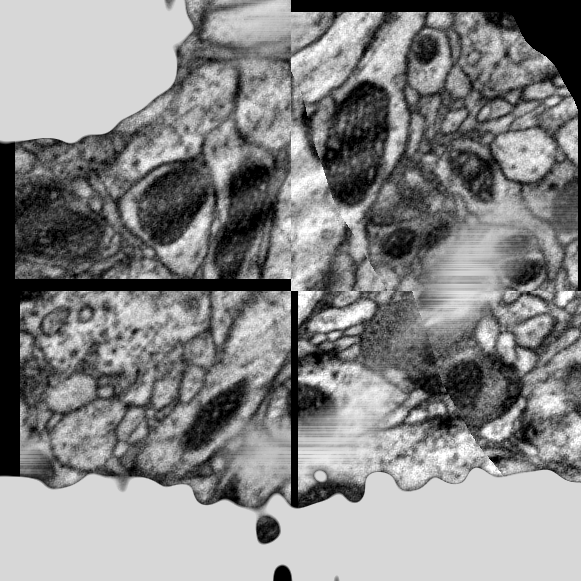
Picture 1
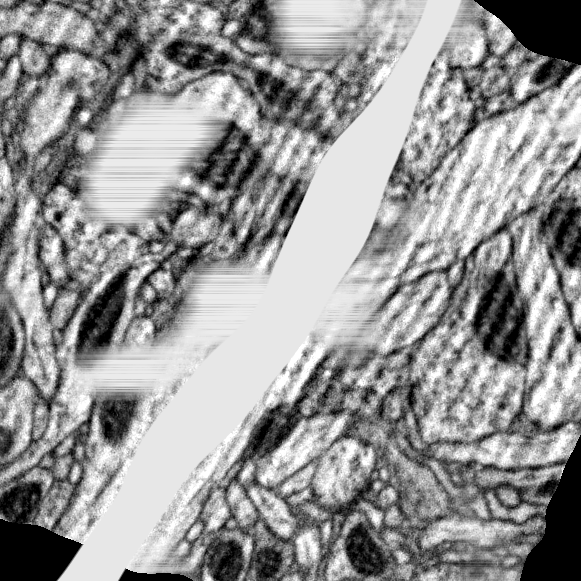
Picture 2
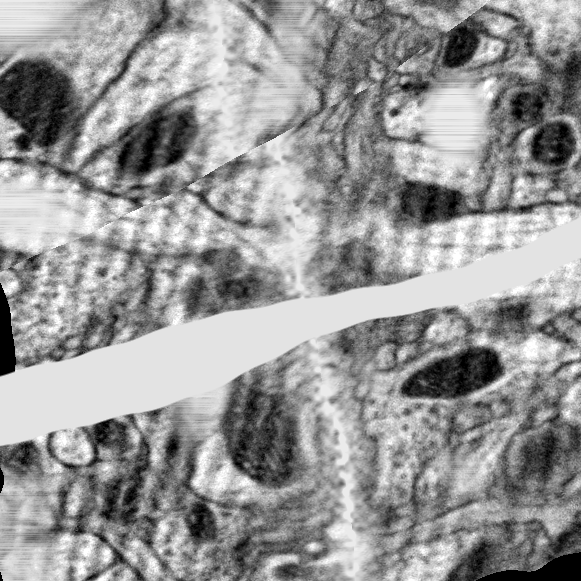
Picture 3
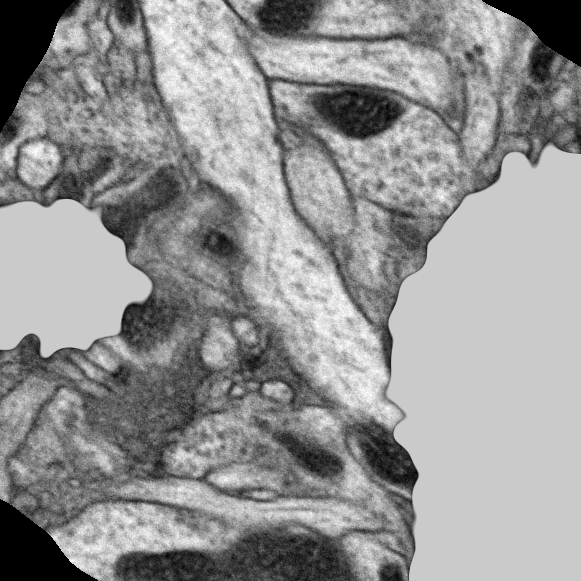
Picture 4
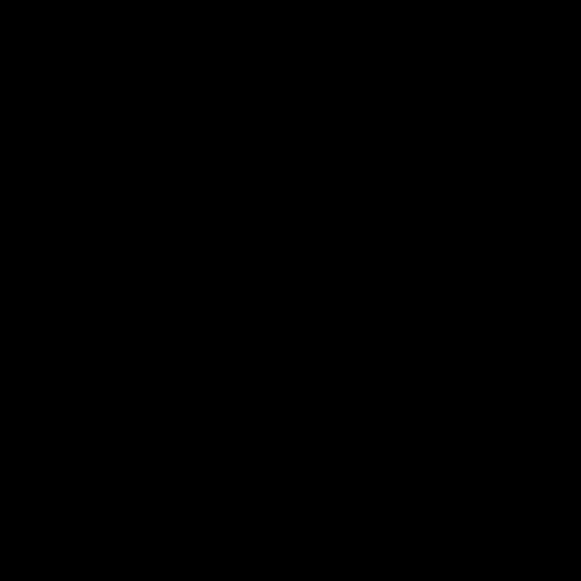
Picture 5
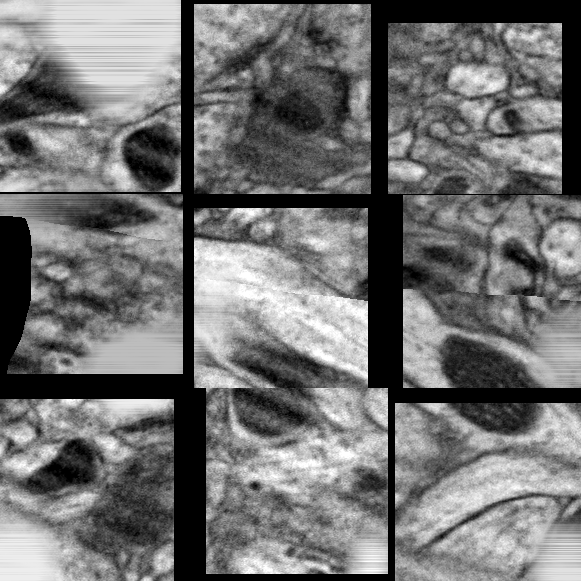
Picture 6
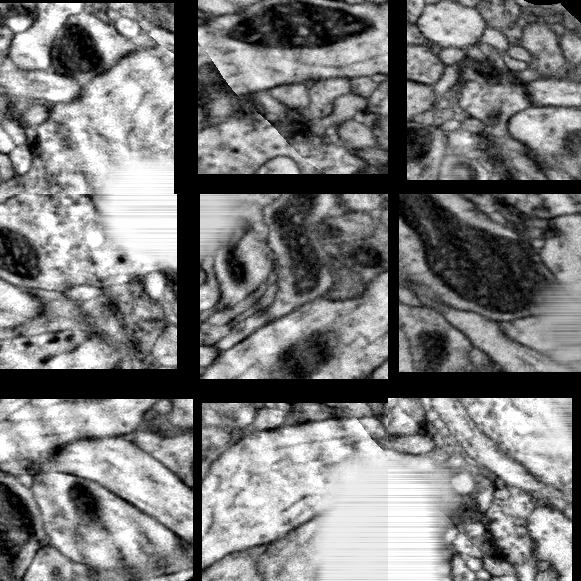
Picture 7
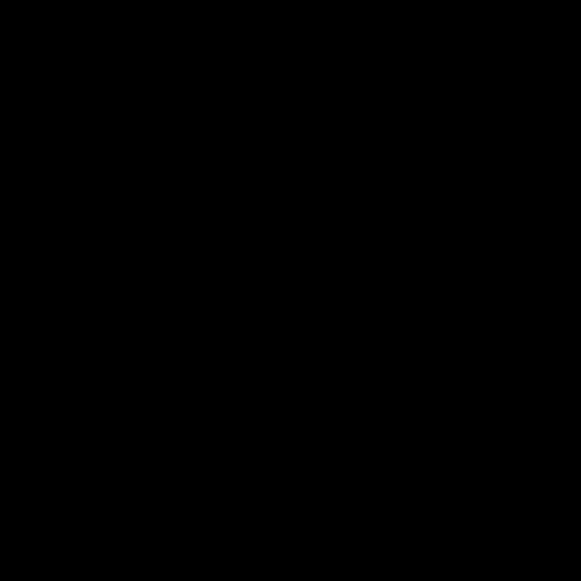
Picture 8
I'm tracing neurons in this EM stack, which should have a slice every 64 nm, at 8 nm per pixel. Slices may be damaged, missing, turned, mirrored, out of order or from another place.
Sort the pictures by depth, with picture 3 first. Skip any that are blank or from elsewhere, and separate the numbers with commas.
3, 2, 4, 7, 6, 1

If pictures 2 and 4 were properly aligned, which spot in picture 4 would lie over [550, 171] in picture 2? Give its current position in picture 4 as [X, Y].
[225, 21]

